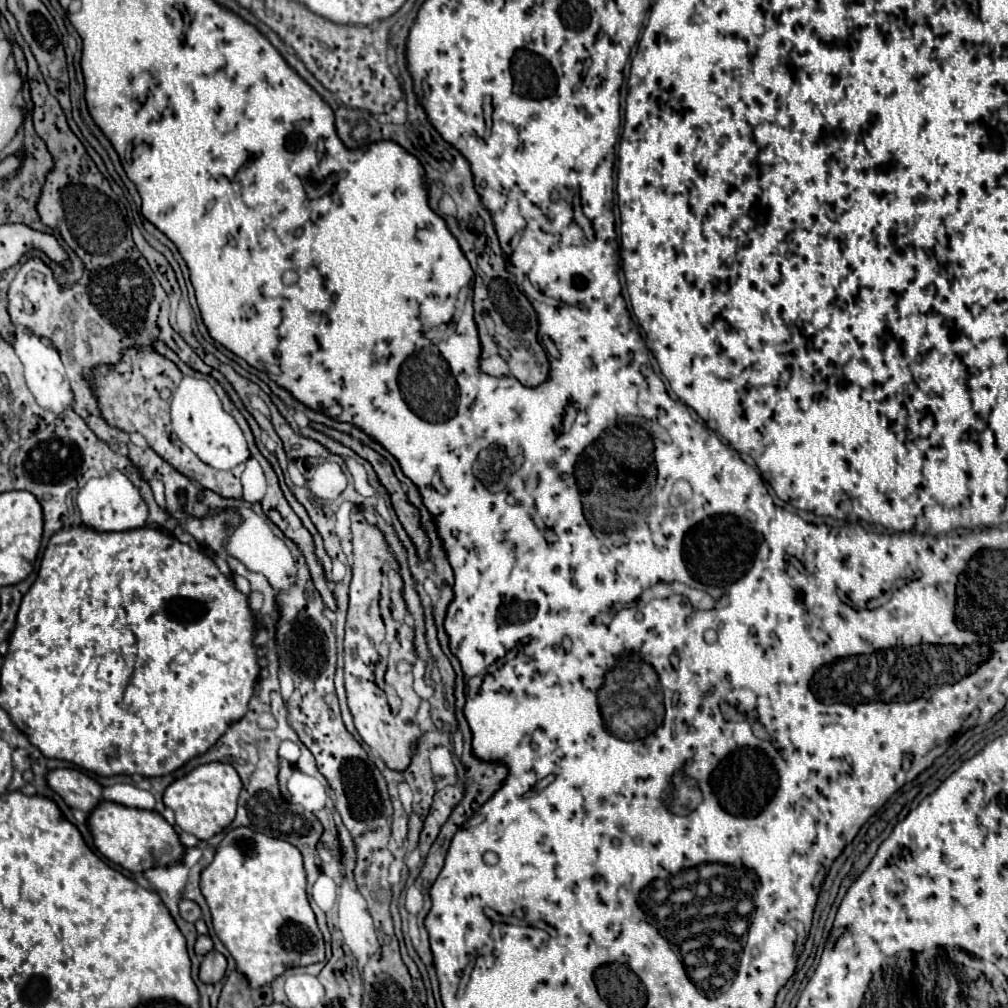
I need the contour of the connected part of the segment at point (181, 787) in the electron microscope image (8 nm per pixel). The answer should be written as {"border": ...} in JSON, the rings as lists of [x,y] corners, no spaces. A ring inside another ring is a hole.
{"border":[[[215,761],[215,763],[199,765],[189,775],[175,779],[165,789],[163,803],[175,813],[177,827],[195,835],[197,839],[209,839],[233,821],[239,791],[241,791],[241,779],[237,771],[229,763]]]}

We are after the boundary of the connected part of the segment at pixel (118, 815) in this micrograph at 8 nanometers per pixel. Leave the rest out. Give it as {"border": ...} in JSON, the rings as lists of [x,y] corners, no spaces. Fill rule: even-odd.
{"border":[[[101,801],[89,813],[89,831],[93,835],[95,847],[113,863],[129,869],[133,873],[141,873],[151,867],[165,867],[171,863],[179,863],[183,859],[183,845],[175,833],[175,829],[157,813],[145,809],[131,809],[113,801]]]}

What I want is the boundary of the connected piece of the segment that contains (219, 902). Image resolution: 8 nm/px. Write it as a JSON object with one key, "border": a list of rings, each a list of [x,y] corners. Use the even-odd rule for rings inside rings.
{"border":[[[249,827],[227,829],[223,841],[215,849],[213,861],[201,871],[201,893],[209,905],[213,931],[227,947],[237,963],[237,969],[247,977],[253,989],[271,983],[287,967],[311,965],[325,959],[325,943],[317,929],[315,913],[307,901],[307,881],[303,859],[297,847],[263,833],[255,833]]]}

